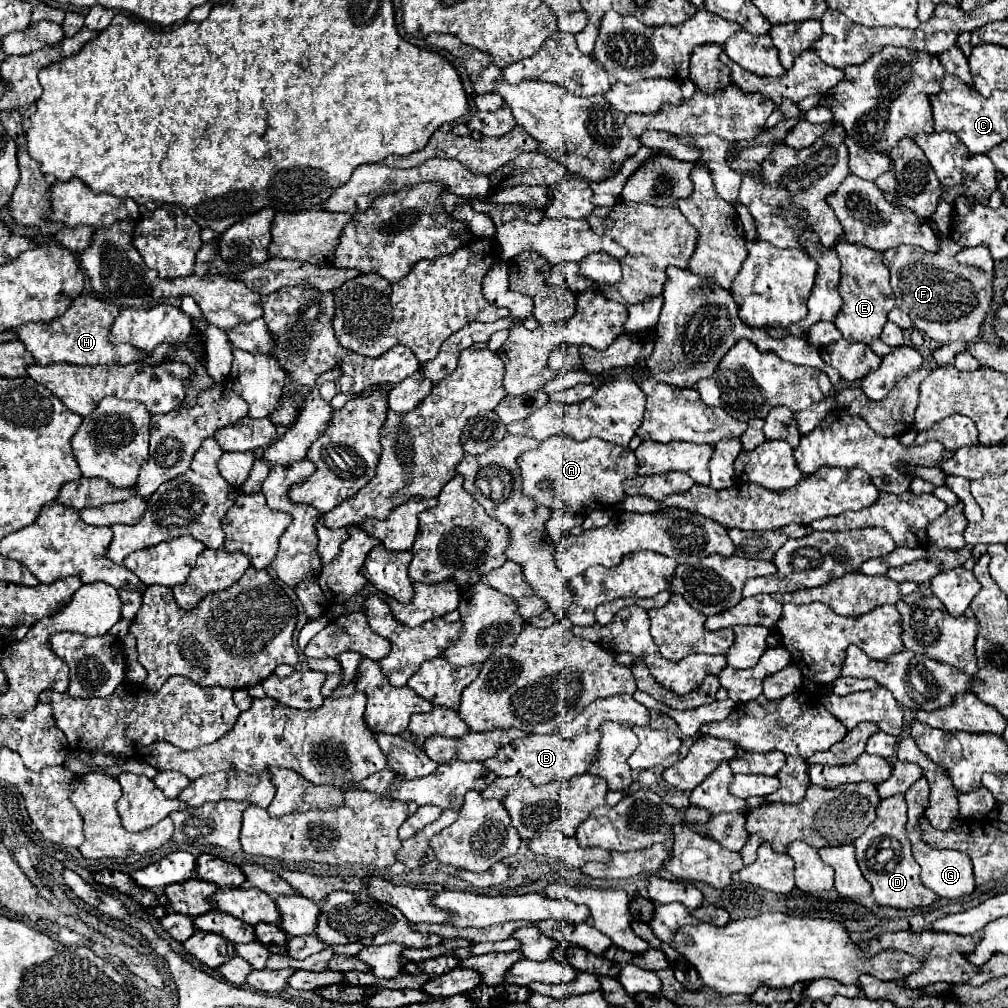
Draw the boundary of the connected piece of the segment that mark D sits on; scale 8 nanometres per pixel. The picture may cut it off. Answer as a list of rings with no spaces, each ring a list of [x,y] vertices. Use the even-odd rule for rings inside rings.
[[[901,796],[885,798],[877,806],[875,822],[865,830],[865,834],[861,838],[857,838],[853,842],[859,868],[871,884],[877,904],[901,908],[901,910],[929,906],[937,898],[937,894],[933,890],[925,888],[919,880],[919,864],[913,858],[911,842],[905,834],[905,822],[907,822],[905,800]]]

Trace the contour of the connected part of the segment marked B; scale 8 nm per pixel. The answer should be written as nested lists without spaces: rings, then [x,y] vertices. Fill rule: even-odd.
[[[599,730],[585,736],[575,736],[571,740],[561,738],[557,732],[549,736],[531,734],[527,738],[509,742],[501,750],[497,750],[493,758],[485,760],[483,764],[487,770],[495,772],[497,776],[523,776],[523,778],[529,778],[535,786],[541,786],[553,780],[569,780],[577,774],[585,774],[591,762],[599,758],[599,742],[601,742]]]

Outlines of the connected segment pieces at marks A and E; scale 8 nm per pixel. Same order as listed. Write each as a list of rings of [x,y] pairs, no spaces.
[[[551,436],[545,442],[539,444],[539,448],[529,450],[517,458],[517,464],[521,468],[521,492],[529,498],[535,498],[537,504],[543,504],[551,510],[565,510],[571,514],[587,516],[593,510],[607,510],[613,504],[621,502],[625,498],[623,492],[623,480],[637,476],[637,458],[627,446],[617,446],[611,442],[605,442],[601,438],[587,438],[583,442],[577,442],[569,436]]]
[[[839,242],[835,250],[841,260],[839,294],[843,298],[843,308],[835,318],[835,326],[843,334],[843,338],[847,338],[849,342],[869,344],[879,338],[879,334],[887,322],[887,314],[895,306],[895,294],[889,286],[889,270],[883,264],[881,254],[875,250],[869,250],[867,246]]]

